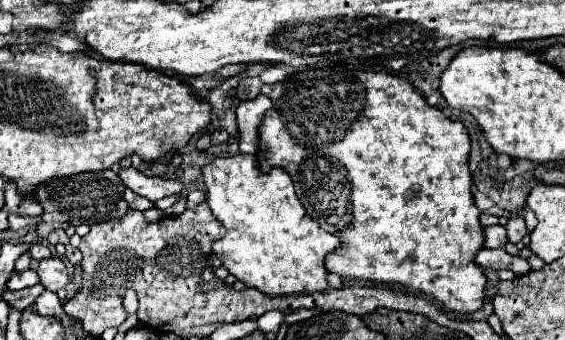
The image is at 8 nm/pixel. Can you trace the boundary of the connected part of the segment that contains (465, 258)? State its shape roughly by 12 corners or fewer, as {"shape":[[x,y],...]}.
{"shape":[[321,63],[273,101],[343,279],[461,315],[487,277],[469,133],[397,75]]}

